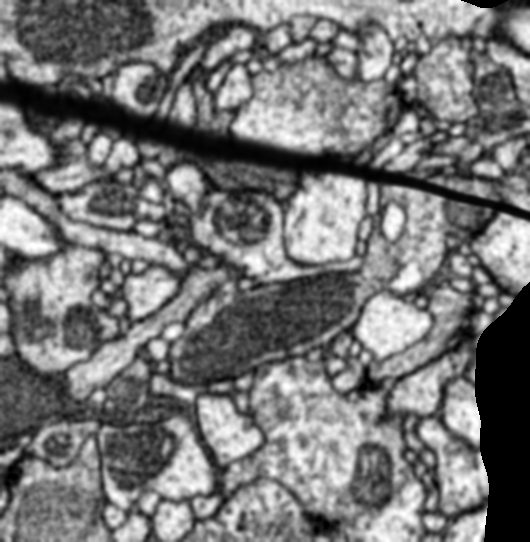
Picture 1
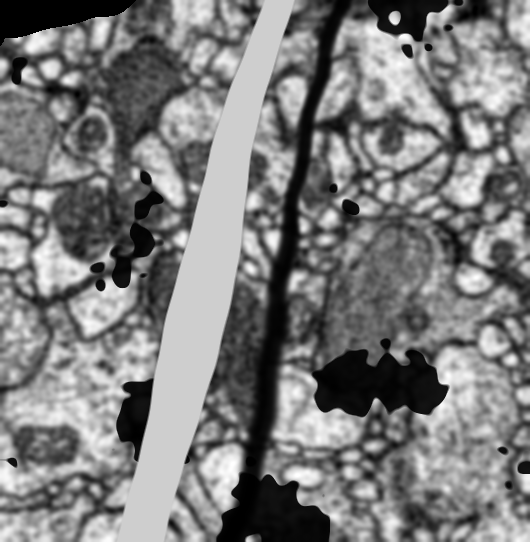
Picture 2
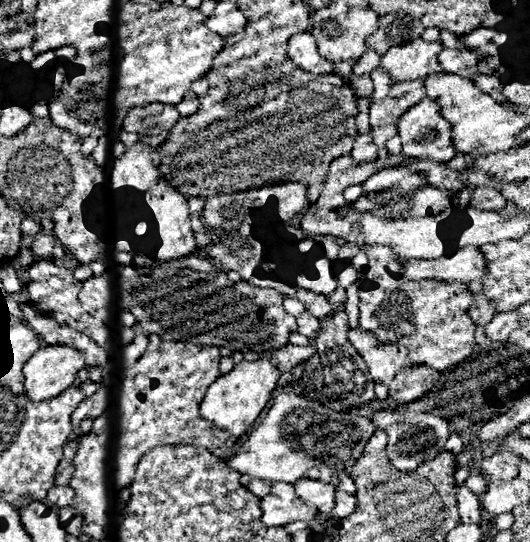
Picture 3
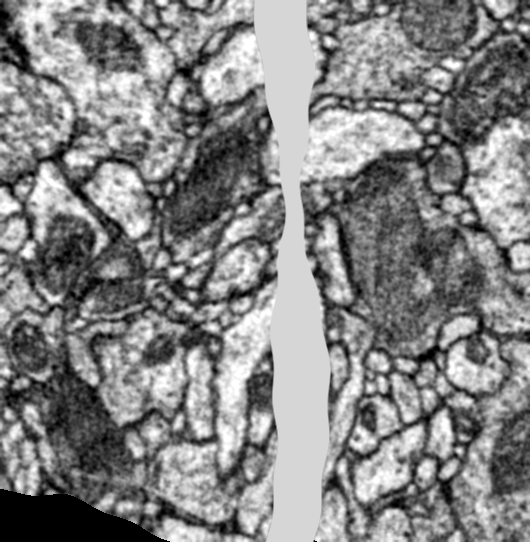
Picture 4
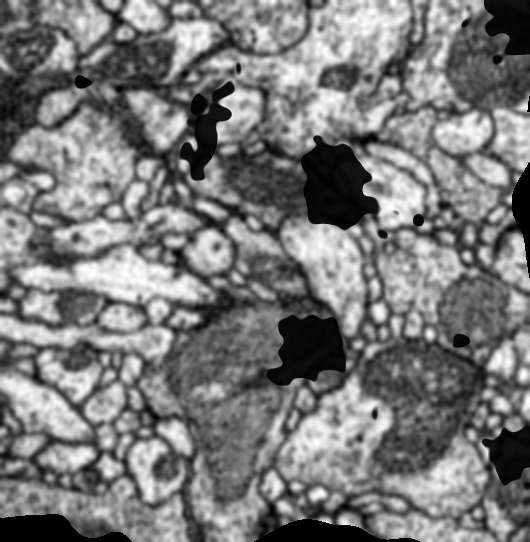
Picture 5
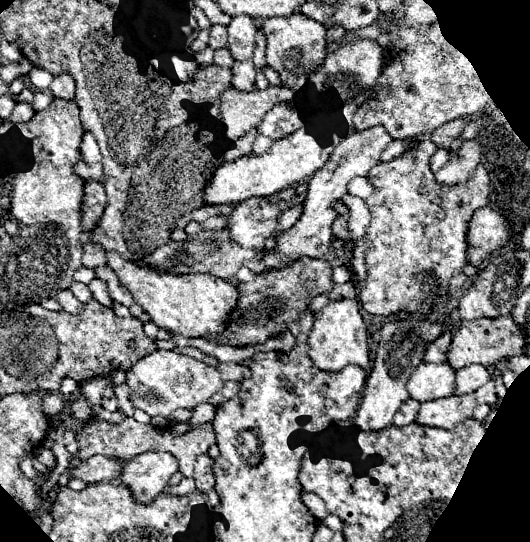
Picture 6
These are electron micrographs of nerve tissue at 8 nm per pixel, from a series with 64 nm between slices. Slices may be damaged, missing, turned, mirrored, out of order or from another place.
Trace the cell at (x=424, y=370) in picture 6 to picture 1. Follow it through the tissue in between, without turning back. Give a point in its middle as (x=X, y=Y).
(x=137, y=527)

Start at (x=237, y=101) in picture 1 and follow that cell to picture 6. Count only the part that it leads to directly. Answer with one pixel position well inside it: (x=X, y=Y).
(x=63, y=86)

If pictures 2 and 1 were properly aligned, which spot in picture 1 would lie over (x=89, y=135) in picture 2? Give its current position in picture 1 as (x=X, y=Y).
(x=56, y=453)

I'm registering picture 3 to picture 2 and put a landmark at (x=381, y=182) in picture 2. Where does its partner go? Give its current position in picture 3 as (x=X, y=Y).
(x=389, y=142)

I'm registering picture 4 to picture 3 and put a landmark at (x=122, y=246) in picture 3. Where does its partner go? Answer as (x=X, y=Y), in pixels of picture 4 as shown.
(x=326, y=114)

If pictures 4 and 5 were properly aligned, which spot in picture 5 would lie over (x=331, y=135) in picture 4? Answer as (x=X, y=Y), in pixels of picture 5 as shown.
(x=338, y=263)

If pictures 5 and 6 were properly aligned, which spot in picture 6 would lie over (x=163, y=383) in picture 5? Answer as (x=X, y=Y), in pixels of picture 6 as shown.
(x=213, y=92)

